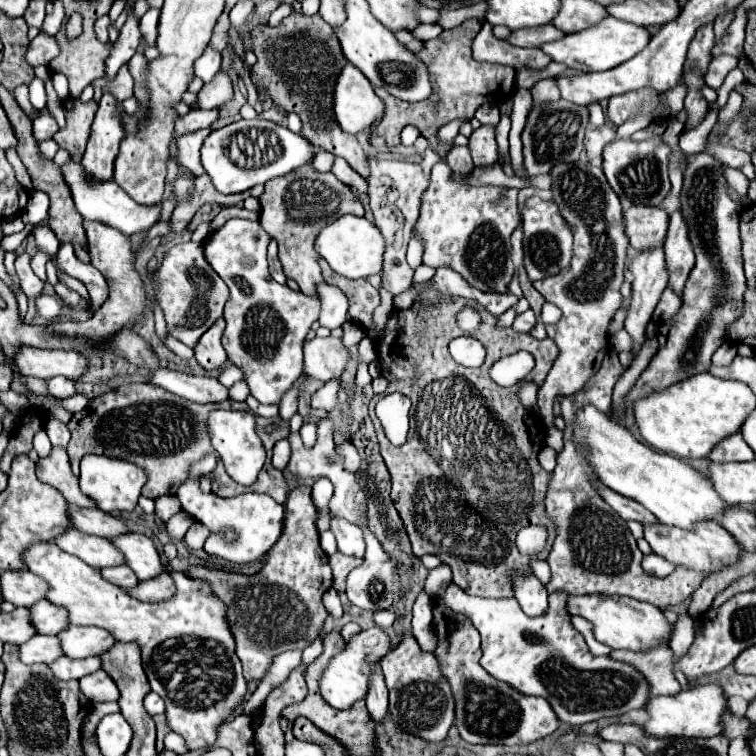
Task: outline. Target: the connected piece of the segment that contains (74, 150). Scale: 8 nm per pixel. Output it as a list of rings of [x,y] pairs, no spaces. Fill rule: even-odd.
[[[65,99],[63,101],[63,111],[67,117],[67,127],[55,133],[55,141],[59,143],[59,147],[67,149],[71,155],[75,155],[77,159],[81,159],[89,133],[91,133],[91,123],[97,111],[97,101],[79,101],[79,99]]]

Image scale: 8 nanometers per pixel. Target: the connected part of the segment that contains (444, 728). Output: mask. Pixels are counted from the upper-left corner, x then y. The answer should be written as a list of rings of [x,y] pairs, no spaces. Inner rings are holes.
[[[405,631],[399,645],[393,647],[385,657],[381,657],[379,661],[385,681],[387,681],[387,689],[389,689],[389,717],[393,721],[393,725],[397,727],[397,731],[421,737],[429,743],[441,743],[445,741],[453,721],[455,721],[455,697],[451,695],[451,685],[445,679],[445,675],[441,673],[441,665],[439,659],[433,653],[423,653],[413,637],[411,631]]]

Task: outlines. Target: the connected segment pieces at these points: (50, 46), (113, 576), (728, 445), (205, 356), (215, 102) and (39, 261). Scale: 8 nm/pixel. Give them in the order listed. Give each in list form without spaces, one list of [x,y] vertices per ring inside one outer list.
[[[41,31],[27,47],[27,53],[25,53],[25,61],[27,65],[31,67],[37,67],[37,65],[49,65],[57,55],[61,53],[59,49],[59,43],[53,35],[47,35],[45,31]]]
[[[117,565],[117,567],[105,567],[99,571],[103,579],[107,579],[109,583],[117,585],[117,587],[123,587],[123,589],[129,589],[133,585],[137,585],[137,577],[135,573],[127,567],[127,565]]]
[[[733,433],[725,439],[721,439],[713,451],[709,453],[711,461],[753,461],[755,453],[753,449],[745,443],[741,433]]]
[[[219,319],[195,345],[195,359],[205,371],[215,371],[221,369],[227,363],[227,353],[223,349],[221,337],[223,337],[225,321]]]
[[[221,73],[215,77],[215,81],[203,85],[203,89],[199,91],[199,109],[215,109],[221,107],[223,103],[227,103],[233,97],[233,87],[231,87],[231,79],[227,73]]]
[[[37,253],[37,255],[31,259],[31,269],[33,269],[33,273],[35,273],[41,281],[47,279],[47,277],[45,277],[45,263],[47,263],[49,259],[51,259],[51,257],[45,255],[45,253]]]

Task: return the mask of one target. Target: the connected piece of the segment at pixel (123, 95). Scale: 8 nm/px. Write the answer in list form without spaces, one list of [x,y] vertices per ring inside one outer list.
[[[123,65],[115,77],[115,81],[111,81],[109,85],[109,91],[119,99],[119,101],[125,101],[129,97],[133,97],[133,77],[129,75],[129,69],[127,65]]]

